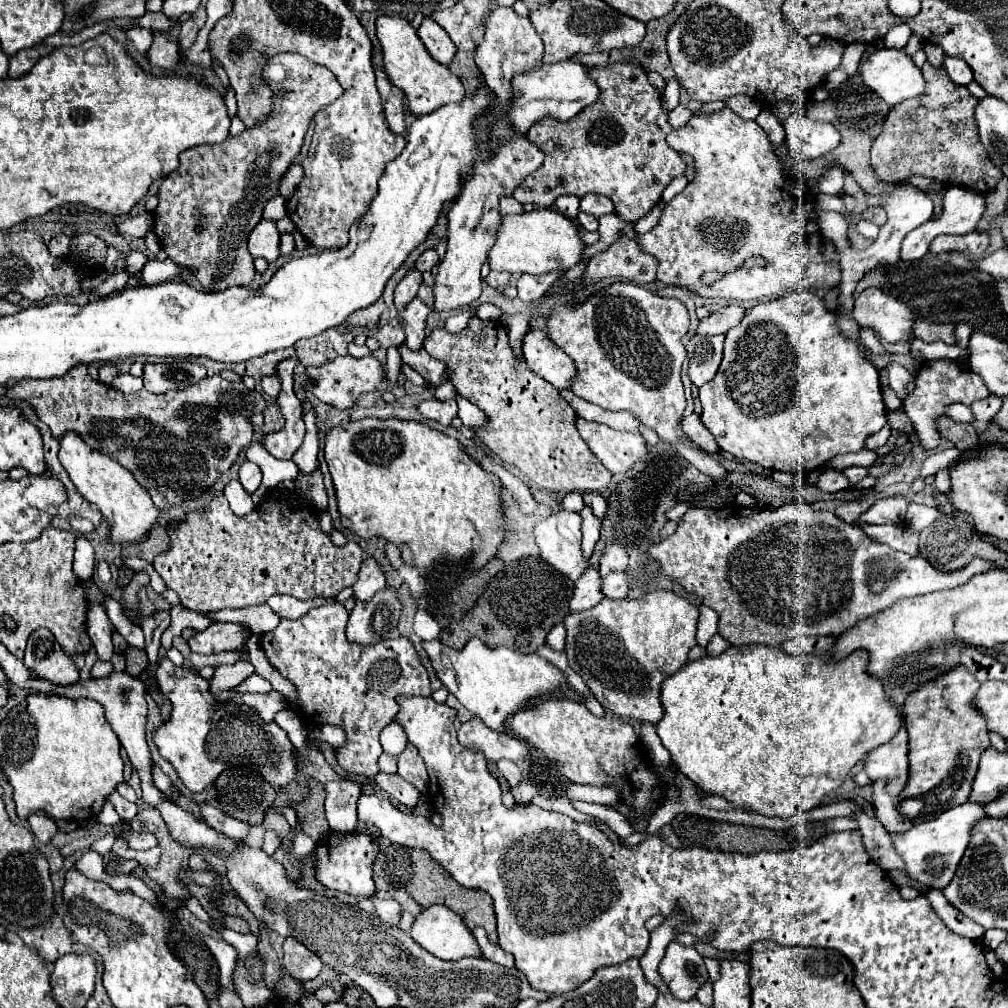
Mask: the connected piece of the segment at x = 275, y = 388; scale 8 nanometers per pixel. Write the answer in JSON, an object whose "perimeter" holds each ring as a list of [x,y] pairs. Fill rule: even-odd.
{"perimeter":[[[266,376],[266,378],[262,378],[262,380],[260,380],[260,386],[262,386],[264,394],[268,394],[268,396],[272,396],[272,398],[276,398],[278,392],[280,392],[280,380],[278,380],[276,376]]]}

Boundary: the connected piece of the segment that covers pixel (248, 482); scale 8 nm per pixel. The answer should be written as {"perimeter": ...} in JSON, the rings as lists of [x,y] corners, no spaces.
{"perimeter":[[[246,460],[244,464],[242,464],[242,468],[240,468],[240,484],[242,484],[242,488],[248,492],[248,494],[252,494],[258,486],[260,486],[260,480],[262,480],[262,472],[260,472],[260,468],[254,464],[254,462],[250,462],[250,460]]]}

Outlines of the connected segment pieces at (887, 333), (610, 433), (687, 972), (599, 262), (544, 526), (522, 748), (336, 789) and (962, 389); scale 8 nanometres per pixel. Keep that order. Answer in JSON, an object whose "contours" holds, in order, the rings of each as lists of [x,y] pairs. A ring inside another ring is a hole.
{"contours":[[[[868,288],[856,298],[854,320],[870,326],[884,340],[898,342],[910,336],[916,314],[902,300],[886,296],[886,292],[882,290]]],[[[576,418],[576,426],[590,450],[612,474],[628,472],[638,460],[648,456],[648,444],[640,434],[616,432],[584,418]]],[[[678,942],[668,944],[666,956],[660,962],[660,974],[678,1000],[694,998],[708,980],[704,958],[694,946],[682,946]]],[[[623,236],[618,242],[612,244],[604,252],[604,254],[596,254],[584,274],[584,287],[592,286],[596,282],[600,282],[602,278],[624,278],[624,280],[632,280],[636,284],[646,284],[646,282],[654,282],[656,280],[656,258],[648,256],[648,254],[642,254],[638,250],[638,244],[636,244],[636,236],[634,240],[626,240]]],[[[554,512],[536,524],[536,542],[542,558],[570,580],[578,580],[584,572],[584,556],[580,550],[582,518],[576,512]]],[[[480,718],[464,722],[458,730],[458,740],[464,744],[464,748],[480,750],[488,762],[498,762],[502,758],[520,762],[530,752],[530,746],[526,742],[510,734],[490,730],[484,722],[480,722]]],[[[330,781],[325,784],[325,814],[335,832],[353,832],[357,825],[357,800],[362,784],[357,781]]],[[[936,358],[936,360],[926,360],[920,368],[920,372],[914,378],[914,392],[904,400],[902,410],[908,414],[908,418],[914,422],[916,426],[916,434],[920,440],[920,446],[924,450],[936,450],[940,446],[940,432],[938,432],[938,418],[946,416],[946,408],[954,402],[966,404],[970,406],[976,400],[988,398],[990,390],[984,386],[984,382],[980,382],[978,374],[972,374],[972,370],[968,366],[964,366],[958,360],[950,360],[950,358]]]]}

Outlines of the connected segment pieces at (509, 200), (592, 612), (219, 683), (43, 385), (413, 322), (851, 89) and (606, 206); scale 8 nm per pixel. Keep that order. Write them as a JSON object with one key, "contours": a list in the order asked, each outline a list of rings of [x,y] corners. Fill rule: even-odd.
{"contours":[[[[512,196],[500,198],[500,214],[520,214],[520,212],[524,212],[522,204],[516,202]]],[[[656,590],[642,598],[632,600],[604,598],[594,608],[568,614],[564,618],[564,626],[568,630],[566,656],[570,666],[582,676],[584,684],[596,694],[596,698],[602,702],[604,708],[608,708],[620,718],[636,722],[648,720],[656,724],[664,714],[660,704],[660,684],[662,680],[668,678],[668,674],[676,674],[688,662],[688,652],[690,648],[696,646],[696,624],[698,624],[698,608],[670,590]],[[622,644],[624,650],[634,658],[622,658]]],[[[240,660],[228,666],[216,666],[214,678],[210,680],[210,690],[214,696],[222,696],[228,688],[234,688],[240,682],[244,682],[252,672],[254,672],[254,666],[248,660]]],[[[76,366],[76,370],[68,370],[64,378],[16,382],[14,386],[8,386],[6,396],[10,400],[28,402],[56,440],[72,430],[80,434],[92,450],[118,460],[134,474],[140,486],[148,490],[154,506],[162,512],[168,512],[172,506],[180,506],[186,500],[200,498],[206,488],[212,488],[218,476],[236,462],[240,450],[252,442],[254,428],[250,426],[248,416],[256,410],[264,410],[264,400],[256,390],[248,390],[242,382],[226,382],[218,374],[208,376],[186,390],[170,390],[166,394],[152,394],[148,390],[120,394],[116,388],[92,380],[88,366]]],[[[414,298],[412,302],[408,302],[408,306],[402,312],[398,312],[398,318],[402,320],[402,328],[406,332],[404,344],[408,344],[412,350],[422,348],[422,342],[426,338],[424,328],[426,328],[428,314],[430,314],[430,308],[420,298]]],[[[852,76],[844,86],[840,86],[836,92],[830,94],[830,98],[826,102],[818,102],[814,104],[808,114],[810,118],[816,118],[816,120],[826,120],[826,122],[832,122],[836,126],[836,130],[842,134],[842,142],[836,150],[828,152],[824,158],[816,160],[816,170],[814,172],[820,172],[820,168],[828,166],[828,164],[840,164],[844,170],[848,170],[854,180],[862,186],[862,190],[866,194],[888,194],[896,188],[894,182],[882,182],[874,168],[870,166],[870,146],[872,142],[876,140],[876,136],[880,134],[882,130],[882,124],[884,124],[884,118],[888,116],[888,110],[890,106],[884,104],[878,94],[874,92],[868,92],[864,90],[862,82],[860,82],[860,76]]],[[[586,194],[580,200],[580,210],[594,214],[596,218],[604,216],[604,214],[612,214],[614,212],[614,202],[608,196],[598,196],[598,194]]]]}

